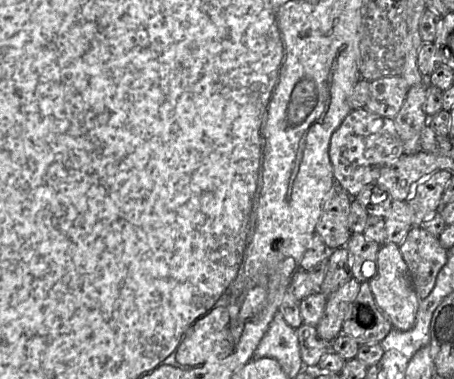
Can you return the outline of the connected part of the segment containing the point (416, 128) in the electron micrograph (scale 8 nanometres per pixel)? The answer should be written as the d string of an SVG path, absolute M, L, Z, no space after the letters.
M427 79L409 87L401 109L394 117L396 131L404 146L404 154L413 154L422 150L420 135L429 120L424 111L427 88Z

